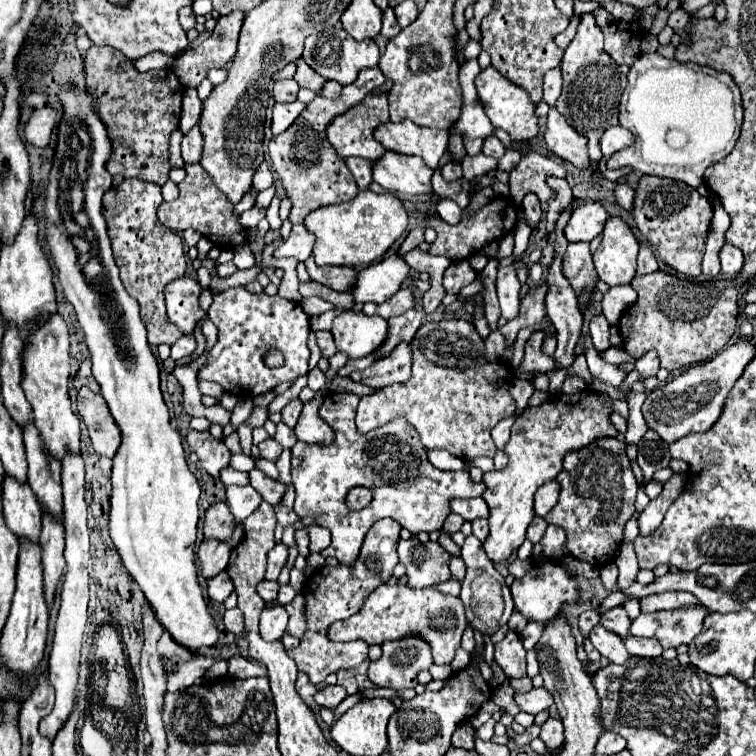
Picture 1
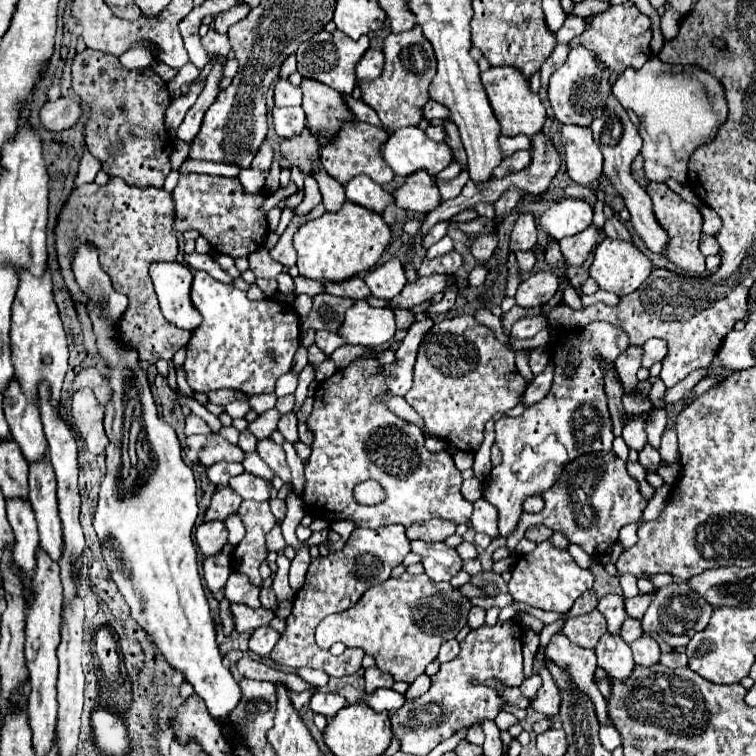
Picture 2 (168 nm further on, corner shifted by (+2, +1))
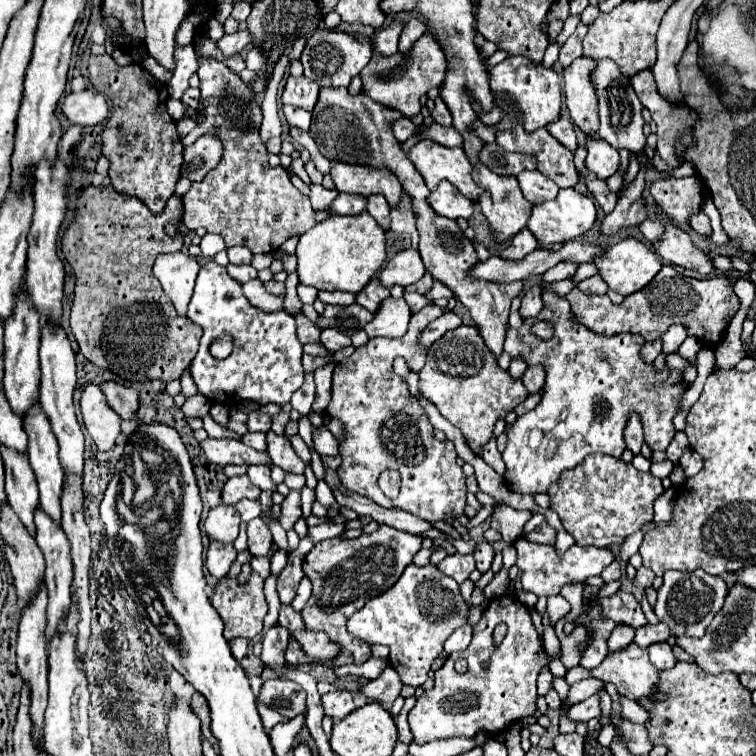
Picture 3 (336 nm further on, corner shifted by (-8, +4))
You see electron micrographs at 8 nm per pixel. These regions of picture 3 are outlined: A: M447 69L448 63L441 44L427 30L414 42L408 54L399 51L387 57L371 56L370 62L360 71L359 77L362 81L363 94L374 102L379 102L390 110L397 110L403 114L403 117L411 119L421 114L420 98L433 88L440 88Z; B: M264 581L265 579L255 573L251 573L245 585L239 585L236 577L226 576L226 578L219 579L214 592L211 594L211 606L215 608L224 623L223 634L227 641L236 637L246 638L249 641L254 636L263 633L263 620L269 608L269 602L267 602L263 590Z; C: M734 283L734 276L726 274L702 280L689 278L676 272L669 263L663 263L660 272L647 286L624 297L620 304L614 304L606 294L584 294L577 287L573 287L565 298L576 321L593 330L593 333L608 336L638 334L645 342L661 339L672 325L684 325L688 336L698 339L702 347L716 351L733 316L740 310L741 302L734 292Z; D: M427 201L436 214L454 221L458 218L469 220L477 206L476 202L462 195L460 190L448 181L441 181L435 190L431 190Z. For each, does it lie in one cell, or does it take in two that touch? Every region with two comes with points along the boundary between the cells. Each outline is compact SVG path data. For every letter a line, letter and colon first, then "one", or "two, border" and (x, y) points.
A: one
B: one
C: one
D: one

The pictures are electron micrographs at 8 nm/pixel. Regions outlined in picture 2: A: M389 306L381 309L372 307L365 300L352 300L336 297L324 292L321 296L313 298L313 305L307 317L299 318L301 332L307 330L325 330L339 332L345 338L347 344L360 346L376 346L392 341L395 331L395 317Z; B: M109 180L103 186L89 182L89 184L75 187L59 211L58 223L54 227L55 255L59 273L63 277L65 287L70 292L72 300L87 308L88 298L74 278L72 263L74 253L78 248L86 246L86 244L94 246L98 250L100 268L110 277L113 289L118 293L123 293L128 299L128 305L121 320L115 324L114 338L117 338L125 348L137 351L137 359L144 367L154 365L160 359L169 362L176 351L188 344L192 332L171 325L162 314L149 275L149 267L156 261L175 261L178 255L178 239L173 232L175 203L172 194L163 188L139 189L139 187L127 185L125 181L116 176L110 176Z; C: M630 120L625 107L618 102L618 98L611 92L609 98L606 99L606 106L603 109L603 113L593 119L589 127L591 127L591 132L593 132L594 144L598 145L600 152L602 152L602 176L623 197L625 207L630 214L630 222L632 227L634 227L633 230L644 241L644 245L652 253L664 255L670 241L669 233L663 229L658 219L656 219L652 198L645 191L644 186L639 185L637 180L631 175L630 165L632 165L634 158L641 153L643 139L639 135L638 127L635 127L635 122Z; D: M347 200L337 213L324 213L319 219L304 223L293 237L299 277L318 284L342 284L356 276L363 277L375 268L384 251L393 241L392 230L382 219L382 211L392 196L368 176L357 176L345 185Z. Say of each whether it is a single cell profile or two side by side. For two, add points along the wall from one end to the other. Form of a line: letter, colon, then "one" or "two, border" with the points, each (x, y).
A: two, border (355, 301), (345, 311), (339, 331)
B: one
C: one
D: two, border (346, 200), (360, 204), (380, 214)

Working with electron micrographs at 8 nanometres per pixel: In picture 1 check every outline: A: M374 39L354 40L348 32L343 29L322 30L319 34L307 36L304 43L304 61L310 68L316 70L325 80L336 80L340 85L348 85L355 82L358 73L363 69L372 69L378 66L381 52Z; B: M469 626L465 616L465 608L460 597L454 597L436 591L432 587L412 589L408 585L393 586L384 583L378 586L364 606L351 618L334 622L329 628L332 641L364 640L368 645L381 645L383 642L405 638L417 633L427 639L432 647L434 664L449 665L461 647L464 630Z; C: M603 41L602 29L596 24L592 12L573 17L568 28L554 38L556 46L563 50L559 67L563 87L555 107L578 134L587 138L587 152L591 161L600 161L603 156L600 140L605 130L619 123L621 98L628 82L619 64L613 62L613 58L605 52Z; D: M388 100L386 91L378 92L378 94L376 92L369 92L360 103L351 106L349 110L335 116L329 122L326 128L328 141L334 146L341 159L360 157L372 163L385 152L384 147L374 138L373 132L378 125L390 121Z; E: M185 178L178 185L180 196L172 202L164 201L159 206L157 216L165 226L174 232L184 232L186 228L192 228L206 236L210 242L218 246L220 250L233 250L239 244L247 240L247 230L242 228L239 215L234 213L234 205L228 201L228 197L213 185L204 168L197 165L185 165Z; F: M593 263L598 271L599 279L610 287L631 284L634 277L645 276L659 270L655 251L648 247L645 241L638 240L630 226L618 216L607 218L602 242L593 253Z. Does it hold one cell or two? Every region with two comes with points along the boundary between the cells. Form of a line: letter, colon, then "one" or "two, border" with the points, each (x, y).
A: one
B: one
C: two, border (579, 16), (573, 38), (563, 51)
D: one
E: one
F: two, border (641, 241), (636, 256), (635, 276)

